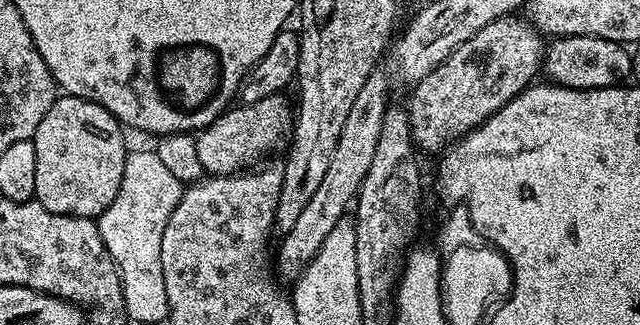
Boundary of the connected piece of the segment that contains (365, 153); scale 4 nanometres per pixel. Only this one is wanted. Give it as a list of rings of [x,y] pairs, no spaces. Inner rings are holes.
[[[381,68],[374,69],[372,76],[365,81],[363,88],[359,88],[359,96],[355,96],[355,104],[351,104],[351,112],[347,112],[347,124],[343,124],[343,132],[337,141],[335,156],[319,189],[311,196],[307,208],[296,211],[292,215],[293,223],[277,250],[276,273],[288,280],[296,280],[305,270],[305,265],[319,252],[319,244],[327,240],[331,228],[339,224],[339,220],[346,217],[345,210],[354,205],[357,192],[367,176],[367,168],[371,168],[371,160],[375,160],[375,144],[379,144],[381,121],[385,115],[385,108],[390,101],[389,90],[385,87],[385,74]]]

